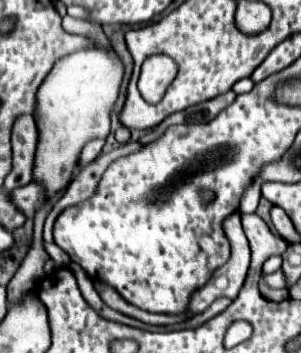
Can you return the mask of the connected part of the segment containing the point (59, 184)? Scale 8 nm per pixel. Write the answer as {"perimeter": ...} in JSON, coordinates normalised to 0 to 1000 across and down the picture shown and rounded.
{"perimeter":[[[299,125],[299,136],[226,153],[179,181],[179,198],[126,249],[126,312],[113,340],[126,357],[126,436],[113,465],[113,516],[153,516],[153,561],[226,533],[259,482],[266,431],[286,402],[352,391],[365,374],[365,323],[399,266],[412,181],[372,142]]]}

